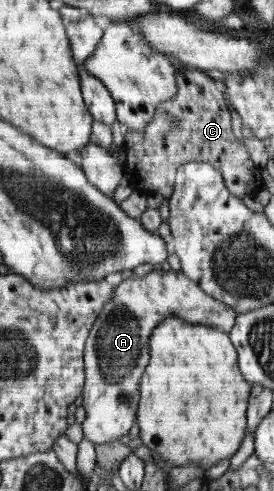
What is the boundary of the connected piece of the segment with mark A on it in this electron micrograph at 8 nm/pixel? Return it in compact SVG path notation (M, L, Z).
M169 268L165 270L152 270L142 277L133 275L131 278L123 279L122 283L113 289L113 298L110 299L110 302L106 302L106 306L102 308L102 313L98 314L98 323L94 322L94 331L90 331L90 343L86 343L86 387L84 392L82 392L82 406L86 410L86 418L84 422L81 423L82 433L84 434L83 439L91 441L96 446L100 443L108 443L108 441L113 441L114 439L118 439L118 437L126 436L126 433L130 431L130 427L132 427L134 421L136 421L136 407L139 406L141 399L140 379L142 379L142 375L144 375L143 369L148 365L148 361L150 361L150 346L148 346L150 335L152 335L152 331L158 327L158 323L161 323L164 319L168 319L168 317L178 317L178 319L182 319L182 321L186 321L186 323L194 323L194 325L216 327L218 330L229 334L236 322L237 312L235 312L230 305L213 299L212 296L204 292L190 279L189 276L184 275L182 270L178 270L177 272Z

